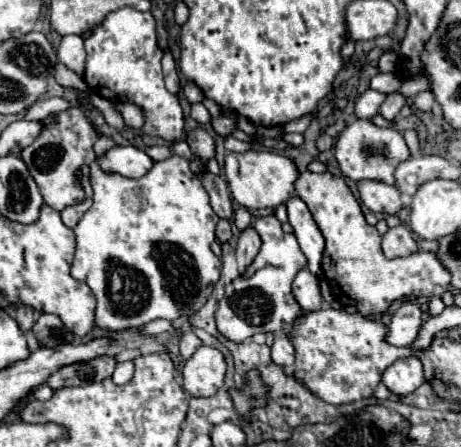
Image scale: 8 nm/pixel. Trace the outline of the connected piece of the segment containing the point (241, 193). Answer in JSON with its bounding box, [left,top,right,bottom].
[224,149,298,209]

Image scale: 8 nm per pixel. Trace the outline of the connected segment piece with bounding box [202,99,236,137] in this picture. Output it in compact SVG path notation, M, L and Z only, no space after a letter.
M204 99L202 103L204 103L204 105L208 107L208 111L212 113L212 127L216 129L216 133L222 135L222 137L228 137L228 135L236 129L236 119L234 119L232 115L220 115L222 107L216 105L216 103L210 101L210 99Z

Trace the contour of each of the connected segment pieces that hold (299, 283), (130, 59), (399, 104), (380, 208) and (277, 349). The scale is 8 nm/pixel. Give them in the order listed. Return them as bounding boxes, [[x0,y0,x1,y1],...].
[[292,269,322,311],[84,7,184,141],[380,93,406,121],[356,179,402,215],[272,333,296,367]]

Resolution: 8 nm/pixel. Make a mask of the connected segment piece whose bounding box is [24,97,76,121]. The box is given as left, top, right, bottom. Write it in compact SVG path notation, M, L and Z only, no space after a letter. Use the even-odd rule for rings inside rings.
M58 97L56 99L40 99L26 111L24 119L40 121L40 119L52 115L52 113L58 113L58 111L70 107L70 105L76 105L76 103L70 103L70 101L64 101L64 99L58 99Z

